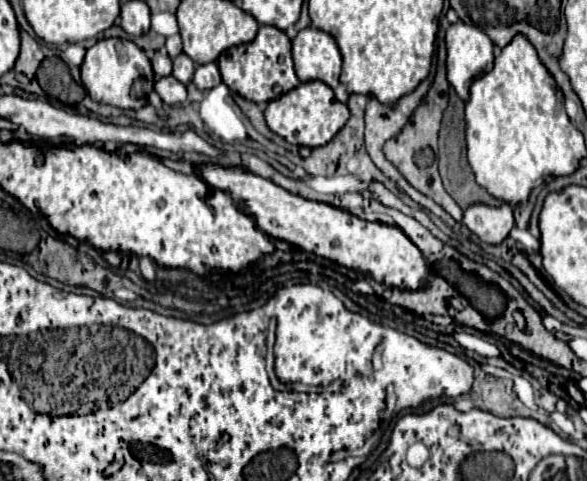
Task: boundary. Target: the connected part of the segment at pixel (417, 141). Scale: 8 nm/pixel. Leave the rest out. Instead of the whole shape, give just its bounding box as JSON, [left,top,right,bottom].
[383,67,463,223]

